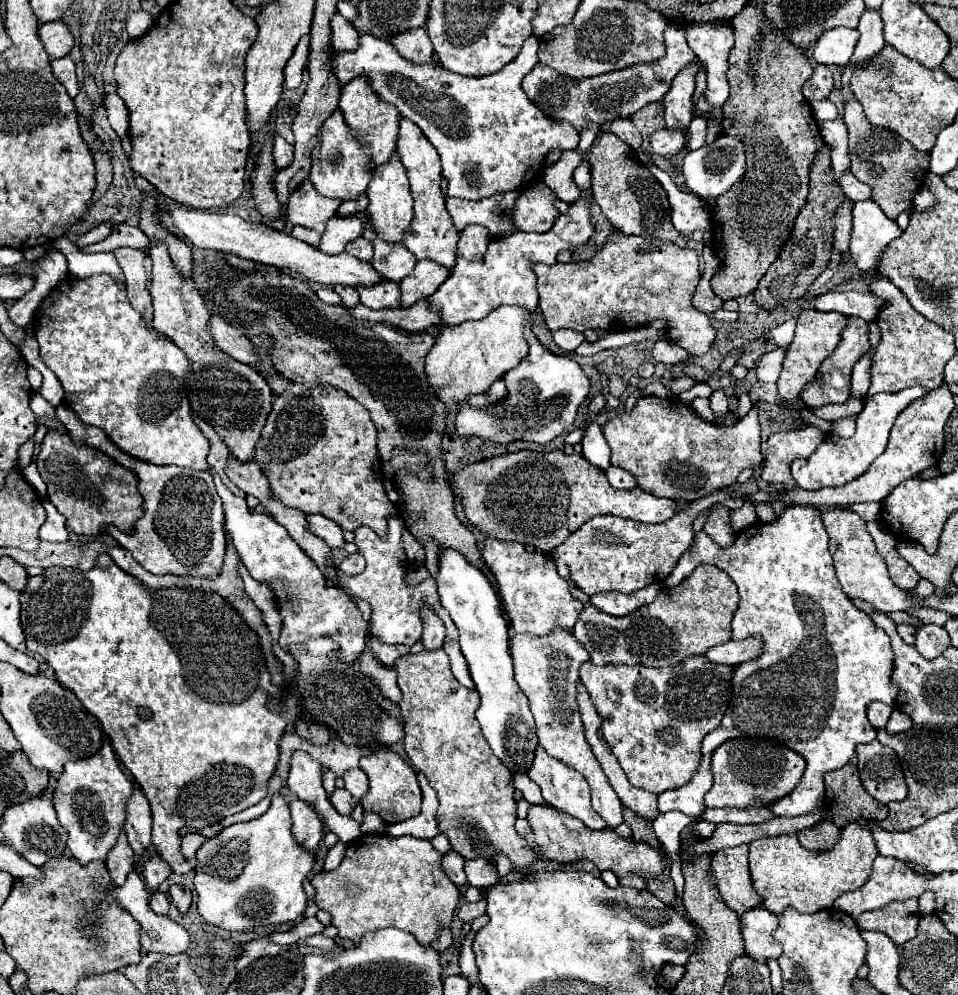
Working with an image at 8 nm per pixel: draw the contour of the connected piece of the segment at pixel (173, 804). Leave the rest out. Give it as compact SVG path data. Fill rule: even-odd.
M101 553L97 557L97 565L85 573L75 571L75 569L51 567L51 569L45 569L41 575L29 577L27 587L21 591L19 599L21 599L21 627L25 631L27 649L31 653L39 653L45 659L45 663L55 671L55 679L59 681L59 685L73 691L75 697L83 703L83 707L99 719L101 729L111 739L111 745L113 745L119 761L123 763L123 767L127 767L127 771L131 773L135 783L145 791L145 797L151 803L153 847L159 853L159 857L169 863L173 873L191 873L193 871L193 865L189 865L187 859L181 855L179 829L183 829L183 827L203 829L203 827L215 825L221 819L241 813L243 809L259 803L267 795L267 781L273 775L275 765L277 765L277 757L279 757L279 741L289 729L295 727L295 721L301 717L301 711L303 711L305 719L325 725L329 731L333 731L335 737L341 737L345 741L345 745L369 747L369 751L389 747L393 743L403 741L403 737L405 737L401 721L397 721L393 715L385 713L383 709L379 709L377 703L371 701L371 697L363 685L361 673L355 671L353 667L347 667L339 659L331 659L331 653L337 649L337 645L329 637L313 639L307 645L303 643L303 647L299 651L303 655L303 663L299 663L291 681L285 681L283 685L277 687L269 679L269 671L267 671L267 665L265 665L265 659L261 653L257 633L241 619L241 615L221 595L211 593L211 591L193 591L193 589L181 589L181 587L171 587L171 589L163 589L163 591L149 591L139 579L131 577L121 567L117 567L117 563L107 553Z

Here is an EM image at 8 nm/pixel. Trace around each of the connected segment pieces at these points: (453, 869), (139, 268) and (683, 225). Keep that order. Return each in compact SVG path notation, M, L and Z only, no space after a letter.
M449 851L445 857L443 857L443 871L447 873L447 877L455 883L455 885L465 885L467 879L465 879L465 871L463 871L463 863L465 859L455 853L455 851Z
M119 247L113 251L117 257L117 263L123 269L127 295L131 305L151 319L153 307L151 307L151 295L149 295L149 283L151 283L151 259L147 251L133 249L133 247Z
M641 162L641 165L645 165L645 169L649 169L651 175L665 189L669 205L671 205L673 227L681 235L691 235L693 231L699 229L699 231L703 231L703 243L709 245L711 243L711 217L709 217L709 213L705 213L701 199L697 199L697 195L691 195L691 193L677 189L677 185L669 177L669 173L659 169L655 163Z

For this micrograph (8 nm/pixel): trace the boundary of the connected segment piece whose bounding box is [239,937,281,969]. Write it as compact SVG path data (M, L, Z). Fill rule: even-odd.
M267 937L253 939L253 941L243 945L243 953L239 955L239 969L245 969L249 963L253 963L253 961L257 961L261 957L273 957L279 951L281 951L281 945L275 945Z

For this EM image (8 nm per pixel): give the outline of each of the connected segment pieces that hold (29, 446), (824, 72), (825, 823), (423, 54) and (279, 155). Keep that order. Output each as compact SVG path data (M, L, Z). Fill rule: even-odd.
M31 437L27 442L25 442L20 448L19 448L19 459L18 459L18 468L20 470L25 469L33 459L33 452L34 452L34 439Z
M817 65L809 81L803 85L803 97L807 101L821 101L827 99L833 91L833 75L827 65Z
M821 819L817 825L799 831L799 843L809 851L829 851L839 841L839 827L831 819Z
M411 29L411 31L399 33L397 37L391 39L391 43L411 63L423 65L423 63L431 63L433 59L433 45L425 29Z
M275 137L273 141L273 161L277 169L285 169L293 161L293 145L289 145L283 137Z

